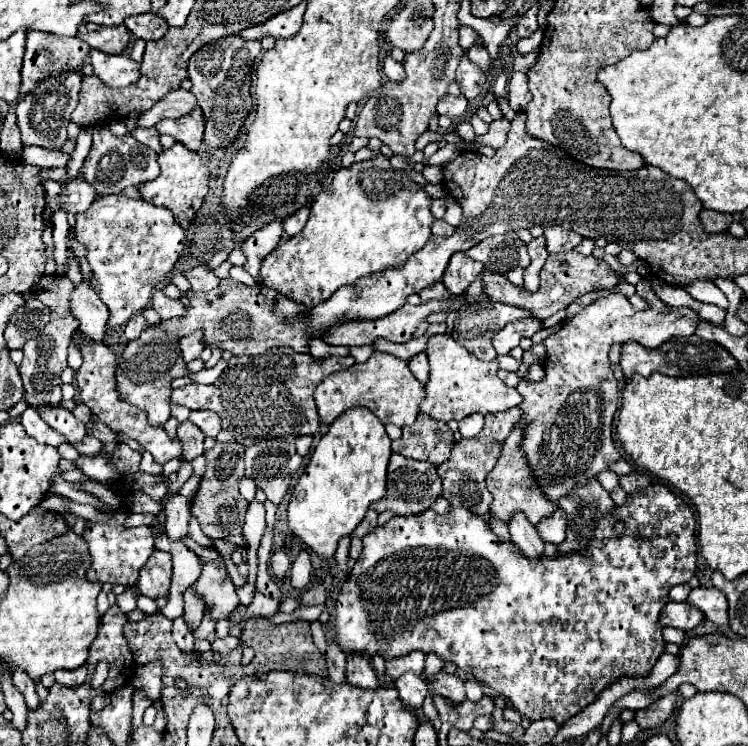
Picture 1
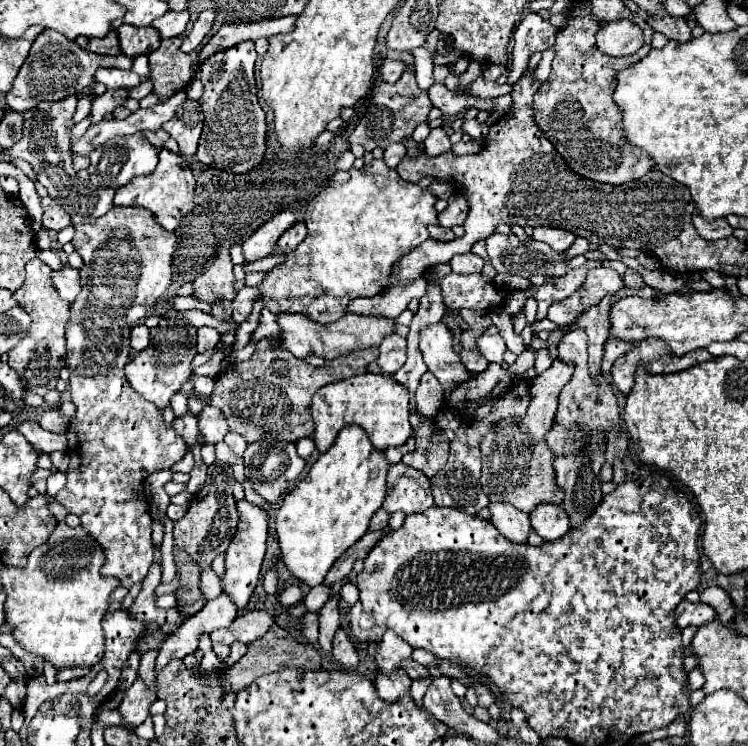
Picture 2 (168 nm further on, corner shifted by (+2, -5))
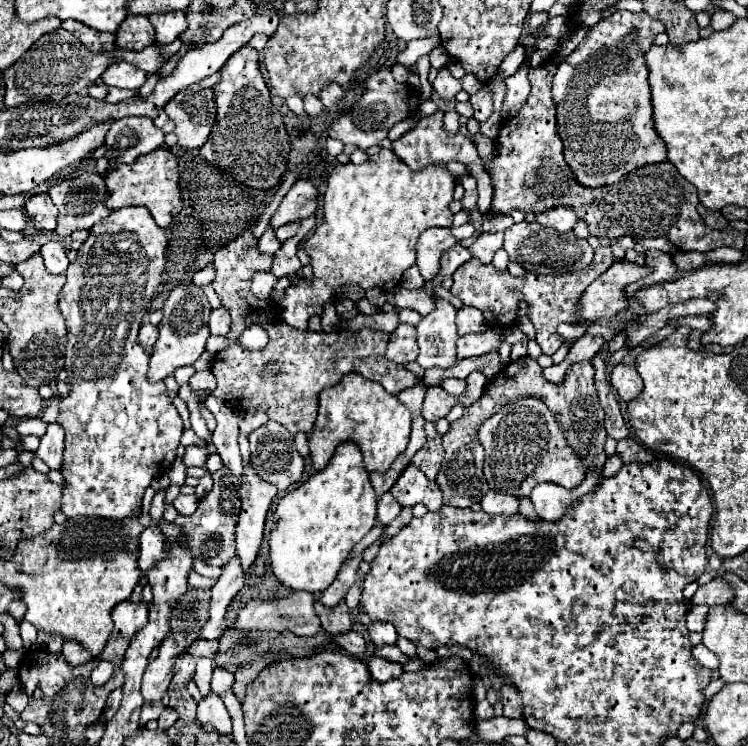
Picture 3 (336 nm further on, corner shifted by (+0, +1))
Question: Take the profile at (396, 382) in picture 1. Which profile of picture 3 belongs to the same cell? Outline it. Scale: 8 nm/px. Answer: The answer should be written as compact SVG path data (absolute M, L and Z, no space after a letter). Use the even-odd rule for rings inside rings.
M356 372L344 374L344 378L320 392L320 406L314 430L308 436L310 456L314 468L320 470L328 464L338 444L354 440L362 454L368 472L386 472L394 458L404 452L410 438L410 410L398 400L398 396L384 390L382 384L362 378Z

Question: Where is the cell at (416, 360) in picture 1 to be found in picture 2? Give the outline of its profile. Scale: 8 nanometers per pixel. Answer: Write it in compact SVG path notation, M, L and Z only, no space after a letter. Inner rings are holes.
M426 372L420 380L420 386L416 390L416 408L420 414L424 414L426 418L436 418L438 410L442 408L442 384L438 384L438 380Z

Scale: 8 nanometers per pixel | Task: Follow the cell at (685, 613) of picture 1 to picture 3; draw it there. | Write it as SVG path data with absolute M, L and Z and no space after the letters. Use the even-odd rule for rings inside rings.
M716 576L710 584L700 586L698 592L692 596L690 604L692 606L720 606L732 600L732 594L728 590L728 586L724 586L724 582L720 582L720 576Z

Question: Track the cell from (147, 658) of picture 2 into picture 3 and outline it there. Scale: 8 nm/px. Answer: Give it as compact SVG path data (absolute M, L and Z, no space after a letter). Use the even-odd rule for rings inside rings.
M226 466L216 470L212 474L212 478L214 478L214 486L204 498L200 498L196 512L190 514L190 516L178 514L174 524L184 534L182 542L184 542L184 546L188 546L194 560L198 558L206 564L222 566L222 564L226 564L234 558L234 528L236 528L238 512L240 512L238 478Z

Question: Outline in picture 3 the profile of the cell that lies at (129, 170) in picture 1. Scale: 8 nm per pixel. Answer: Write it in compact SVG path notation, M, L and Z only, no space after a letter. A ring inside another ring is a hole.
M142 116L120 118L106 134L106 158L110 162L108 172L120 164L132 164L136 158L154 152L164 144L164 132Z

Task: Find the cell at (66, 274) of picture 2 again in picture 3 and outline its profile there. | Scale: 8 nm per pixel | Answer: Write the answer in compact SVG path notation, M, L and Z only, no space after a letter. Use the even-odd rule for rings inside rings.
M50 240L46 242L42 248L40 248L40 254L44 258L44 264L46 264L46 270L50 274L62 274L70 260L66 258L66 248L64 248L64 242L60 240Z

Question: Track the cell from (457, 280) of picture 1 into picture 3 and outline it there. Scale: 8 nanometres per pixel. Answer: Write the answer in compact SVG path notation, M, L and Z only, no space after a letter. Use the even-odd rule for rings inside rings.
M496 232L496 234L482 234L468 250L474 258L478 258L480 262L484 264L490 264L492 262L492 256L496 254L496 250L502 248L502 242L504 242L504 234L502 232Z

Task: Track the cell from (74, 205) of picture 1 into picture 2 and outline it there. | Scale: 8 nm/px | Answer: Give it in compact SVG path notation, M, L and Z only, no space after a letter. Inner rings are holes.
M49 196L42 198L42 208L44 208L44 216L42 216L44 228L60 232L62 228L66 228L70 224L70 216L64 212L62 206L58 206Z

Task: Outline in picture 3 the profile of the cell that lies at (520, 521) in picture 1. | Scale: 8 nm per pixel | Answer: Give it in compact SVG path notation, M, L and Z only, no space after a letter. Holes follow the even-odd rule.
M488 492L482 500L482 510L488 514L502 514L502 516L514 516L518 514L520 500L512 494L500 494L500 492Z

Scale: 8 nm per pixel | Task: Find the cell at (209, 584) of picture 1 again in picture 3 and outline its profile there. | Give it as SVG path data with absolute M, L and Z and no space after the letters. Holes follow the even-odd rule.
M244 466L244 474L240 478L240 500L242 510L236 526L236 556L240 558L242 570L248 574L264 536L264 520L270 508L272 498L276 496L276 488L262 478L250 466Z

